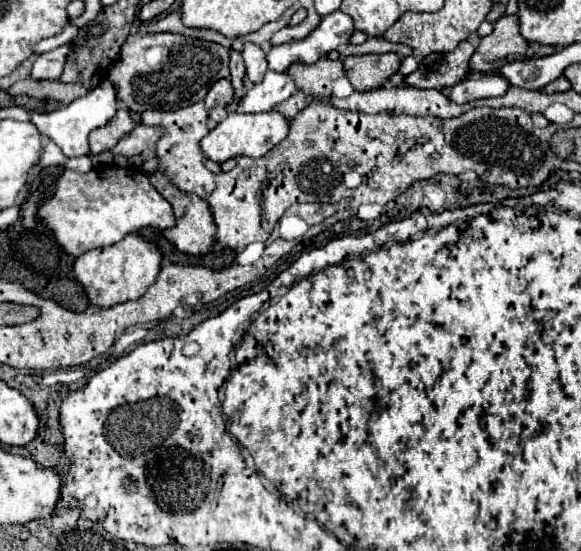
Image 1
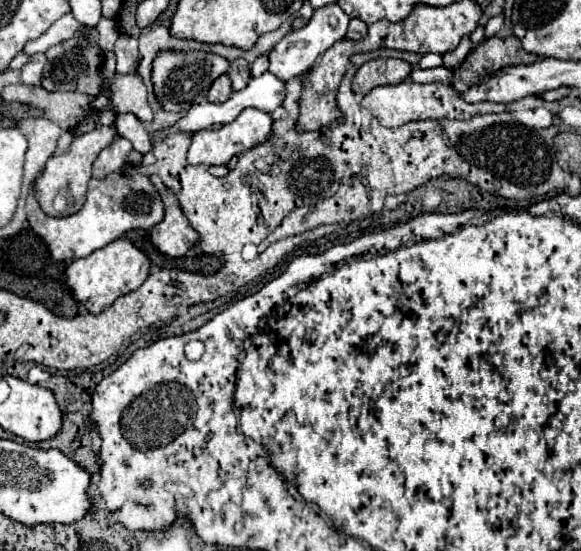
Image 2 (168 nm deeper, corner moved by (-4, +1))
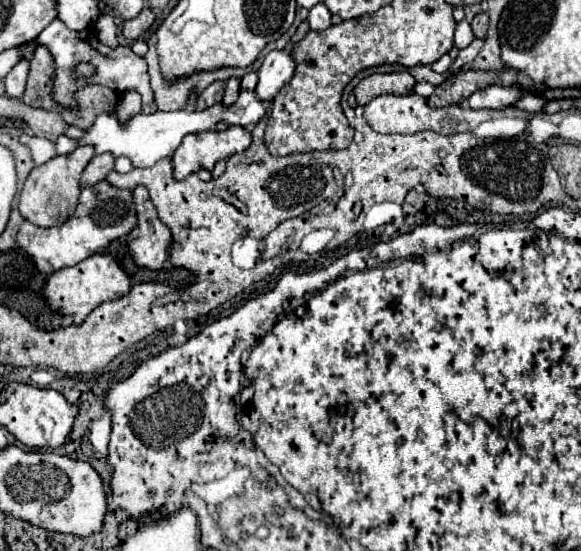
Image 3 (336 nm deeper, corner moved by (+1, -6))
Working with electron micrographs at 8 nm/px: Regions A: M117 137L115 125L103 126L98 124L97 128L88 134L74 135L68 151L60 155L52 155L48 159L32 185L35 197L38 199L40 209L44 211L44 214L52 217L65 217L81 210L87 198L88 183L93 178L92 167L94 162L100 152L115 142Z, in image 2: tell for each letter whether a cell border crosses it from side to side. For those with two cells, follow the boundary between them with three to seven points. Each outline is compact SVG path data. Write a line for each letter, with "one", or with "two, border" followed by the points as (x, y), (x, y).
A: one

